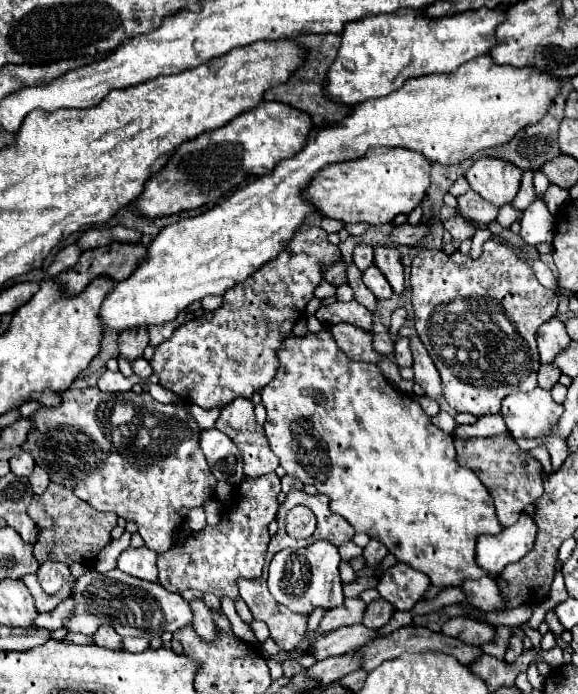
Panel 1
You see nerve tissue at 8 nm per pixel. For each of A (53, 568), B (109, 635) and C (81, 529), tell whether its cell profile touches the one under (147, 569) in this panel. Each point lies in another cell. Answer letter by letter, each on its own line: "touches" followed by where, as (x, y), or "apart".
A: apart
B: apart
C: apart

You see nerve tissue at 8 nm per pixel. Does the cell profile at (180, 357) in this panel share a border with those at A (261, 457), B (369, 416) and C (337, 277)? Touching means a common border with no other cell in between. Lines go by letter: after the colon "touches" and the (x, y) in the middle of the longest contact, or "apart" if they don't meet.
A: touches (235, 399)
B: touches (277, 360)
C: touches (329, 266)

